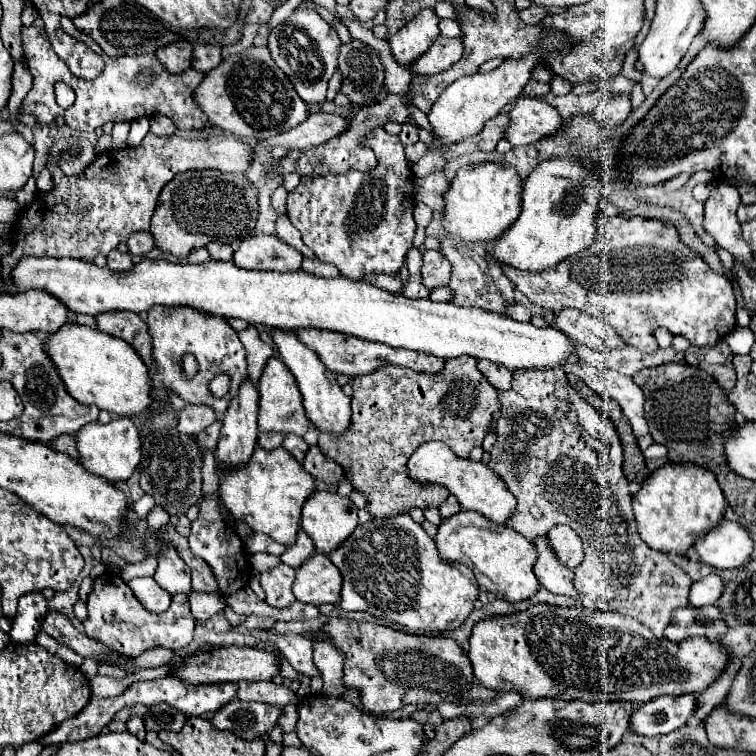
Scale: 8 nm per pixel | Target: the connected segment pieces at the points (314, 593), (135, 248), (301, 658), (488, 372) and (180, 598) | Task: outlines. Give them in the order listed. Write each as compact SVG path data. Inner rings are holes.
M314 553L306 563L296 569L294 595L298 601L324 605L340 601L340 571L324 553Z
M136 231L134 235L130 235L126 245L132 255L146 255L148 251L154 249L154 239L148 231Z
M256 629L256 631L252 631L252 635L262 639L266 645L280 649L296 671L308 675L310 679L320 675L318 667L312 663L312 641L308 637L304 637L304 635L274 635L264 629Z
M484 359L484 361L478 361L478 367L498 391L508 391L508 387L512 387L512 371L506 369L504 365Z
M104 573L94 579L94 589L88 595L88 619L84 621L86 635L104 643L106 647L114 647L114 651L126 657L138 657L152 647L166 647L166 649L184 649L192 641L194 631L194 617L188 607L188 595L178 593L172 597L172 605L168 611L156 615L146 611L140 601L134 597L132 589L122 581L116 573Z

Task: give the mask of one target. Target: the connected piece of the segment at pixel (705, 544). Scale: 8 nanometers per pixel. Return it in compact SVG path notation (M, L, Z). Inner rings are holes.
M722 519L712 531L702 535L694 547L702 563L716 569L736 569L750 559L752 539L740 523Z

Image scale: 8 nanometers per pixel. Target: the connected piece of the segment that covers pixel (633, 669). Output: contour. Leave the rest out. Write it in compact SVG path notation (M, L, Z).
M532 605L526 611L512 615L494 615L480 619L470 635L468 657L472 661L478 681L494 691L516 691L524 699L564 699L564 701L632 701L646 703L658 695L682 695L700 693L728 661L726 649L720 643L708 643L708 639L688 639L684 643L672 643L668 639L654 639L648 627L640 625L632 617L618 613L586 611L584 607L556 607L556 605Z

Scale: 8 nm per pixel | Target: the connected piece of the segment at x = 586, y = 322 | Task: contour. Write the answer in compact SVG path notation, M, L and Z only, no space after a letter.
M562 309L554 313L554 327L564 331L568 337L572 335L574 341L594 349L594 351L606 351L624 345L624 341L618 339L616 331L608 327L608 323L590 317L576 309Z

